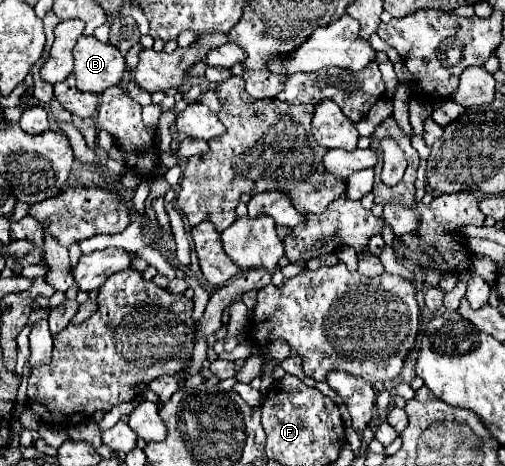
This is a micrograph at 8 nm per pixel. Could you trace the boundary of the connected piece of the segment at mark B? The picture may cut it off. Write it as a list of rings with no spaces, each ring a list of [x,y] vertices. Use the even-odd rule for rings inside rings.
[[[81,36],[73,50],[77,90],[103,94],[109,86],[117,86],[125,74],[125,58],[111,44],[103,44],[93,36]]]

